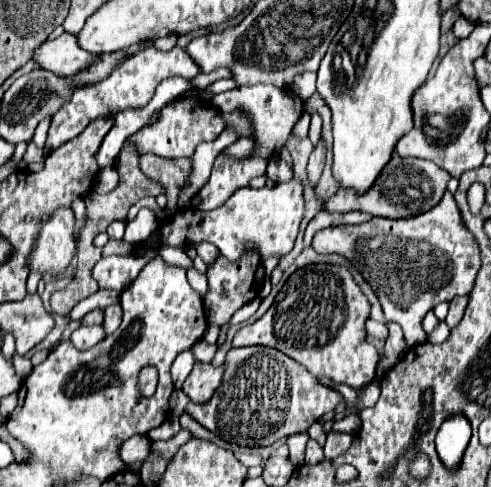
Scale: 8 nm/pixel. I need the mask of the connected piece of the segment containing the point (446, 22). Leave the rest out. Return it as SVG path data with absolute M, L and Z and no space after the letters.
M458 5L450 7L450 9L442 15L442 33L450 31L450 29L452 29L452 25L454 25L454 21L456 21L458 17L460 17L460 9L458 9Z

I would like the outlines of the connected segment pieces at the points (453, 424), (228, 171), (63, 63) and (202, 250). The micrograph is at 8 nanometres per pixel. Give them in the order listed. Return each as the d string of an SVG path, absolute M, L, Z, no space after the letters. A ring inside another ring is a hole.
M462 415L448 417L438 435L436 435L436 451L442 459L444 467L450 471L456 471L462 463L462 455L466 451L466 445L470 441L470 423Z
M224 157L221 158L221 162L214 162L208 184L201 189L198 199L192 203L192 209L211 211L224 205L226 199L236 189L246 187L250 179L264 175L266 163L268 161L262 157L254 157L254 159Z
M62 33L54 41L42 43L32 55L32 61L36 61L36 67L44 71L52 71L54 75L60 75L60 77L74 75L84 67L88 67L90 63L94 63L96 59L98 55L92 55L82 47L78 47L76 37L68 33Z
M206 241L196 243L196 251L198 251L198 255L200 255L206 263L210 263L210 261L212 261L212 257L216 257L216 255L218 255L218 249Z

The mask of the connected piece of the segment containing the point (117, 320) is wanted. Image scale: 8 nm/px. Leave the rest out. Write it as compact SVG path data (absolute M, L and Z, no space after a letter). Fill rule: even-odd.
M120 304L110 305L104 310L103 327L106 335L112 334L121 324L122 308Z

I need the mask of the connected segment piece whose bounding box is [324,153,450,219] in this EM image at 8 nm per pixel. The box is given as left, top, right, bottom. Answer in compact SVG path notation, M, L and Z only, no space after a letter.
M396 153L384 167L384 171L378 175L376 183L364 191L364 195L352 195L352 191L344 191L340 187L334 197L330 197L324 203L324 211L328 213L348 213L348 211L364 211L374 217L386 217L386 219L402 219L420 215L428 209L432 209L444 195L446 183L450 181L450 175L426 159L414 159L414 157L398 157Z

